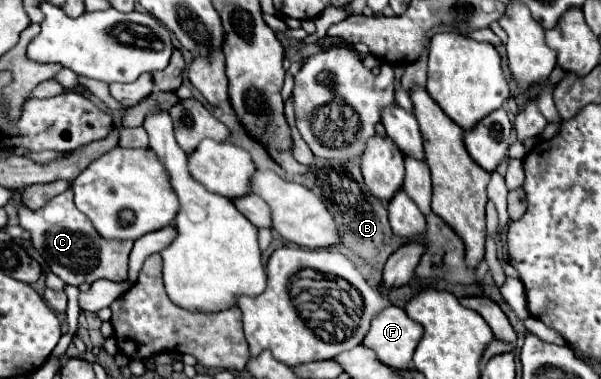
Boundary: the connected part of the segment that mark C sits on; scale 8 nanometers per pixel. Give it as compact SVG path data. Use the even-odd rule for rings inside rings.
M72 189L56 195L38 211L30 211L26 205L22 205L18 215L20 227L32 233L34 247L50 265L52 273L56 273L66 285L78 287L98 279L124 281L124 277L128 277L128 253L132 251L134 241L104 241L104 237L96 235L88 217L76 209Z

